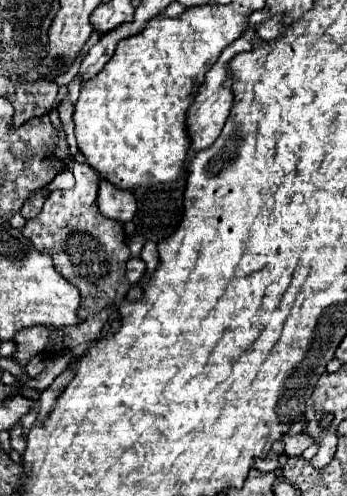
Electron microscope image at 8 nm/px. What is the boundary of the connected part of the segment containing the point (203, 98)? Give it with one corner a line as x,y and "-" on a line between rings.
245,33
243,37
233,41
229,47
225,47
223,53
219,55
217,63
207,71
205,81
199,85
195,101
189,107
189,111
187,111
187,127
189,127
189,135
191,135
191,147
195,151
207,149
219,137
219,133
221,133
221,129
225,125
225,119
229,117
231,107
233,107
233,91
229,91
229,87
225,85
225,81
229,79
229,61
241,51
251,51
253,49
253,37
255,35

